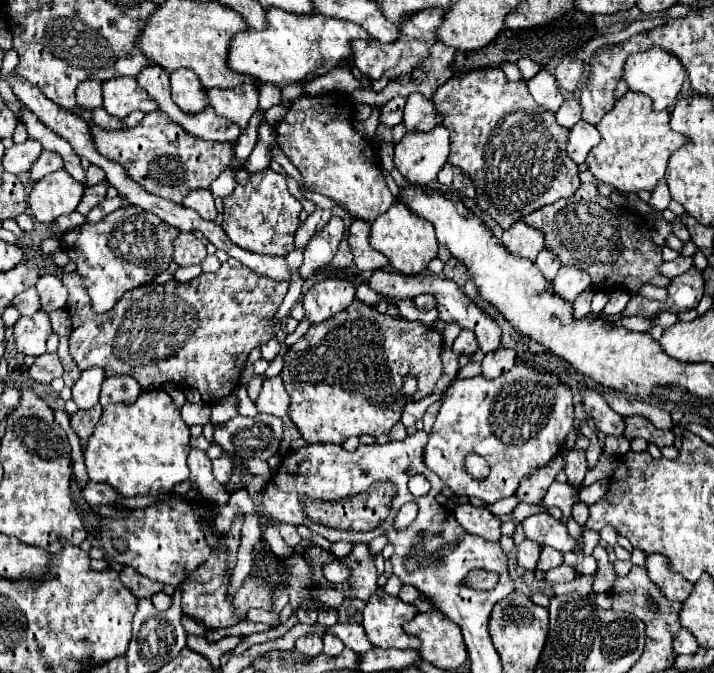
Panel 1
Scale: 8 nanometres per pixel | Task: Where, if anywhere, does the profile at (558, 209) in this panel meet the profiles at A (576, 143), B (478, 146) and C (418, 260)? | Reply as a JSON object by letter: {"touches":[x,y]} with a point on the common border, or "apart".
{"A":"apart","B":{"touches":[552,203]},"C":"apart"}

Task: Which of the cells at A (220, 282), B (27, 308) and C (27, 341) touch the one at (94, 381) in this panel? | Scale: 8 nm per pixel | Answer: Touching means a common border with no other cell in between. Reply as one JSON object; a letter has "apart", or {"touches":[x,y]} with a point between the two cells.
{"A":{"touches":[98,367]},"B":"apart","C":"apart"}

